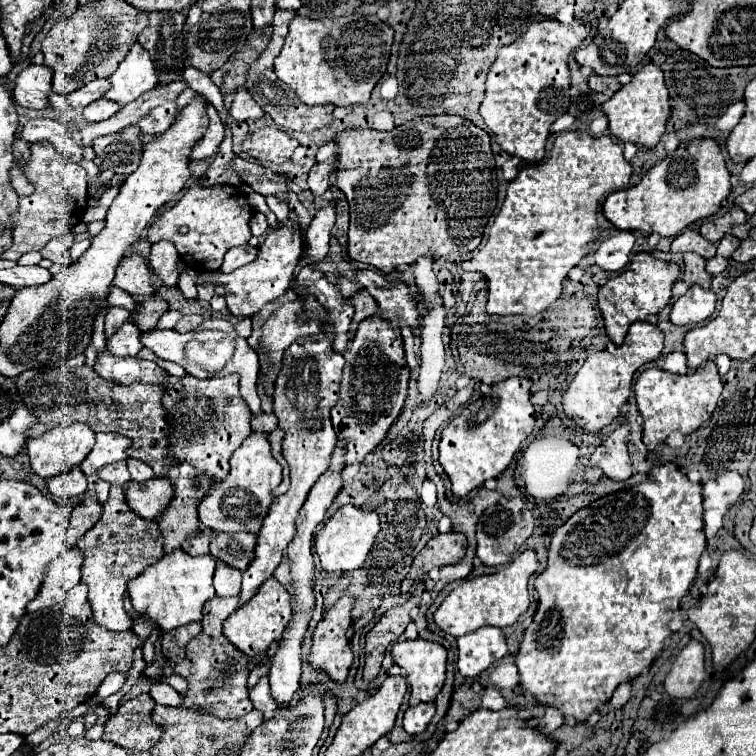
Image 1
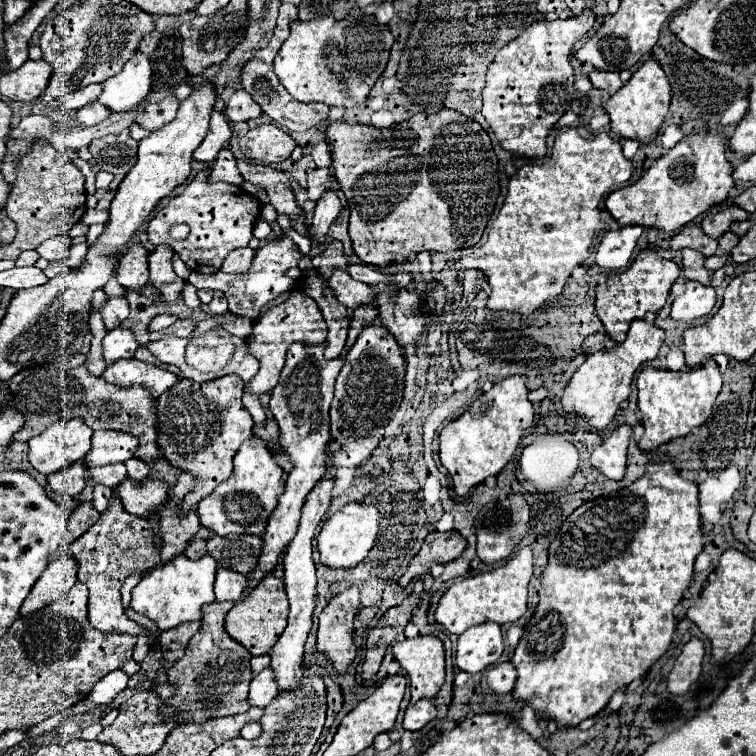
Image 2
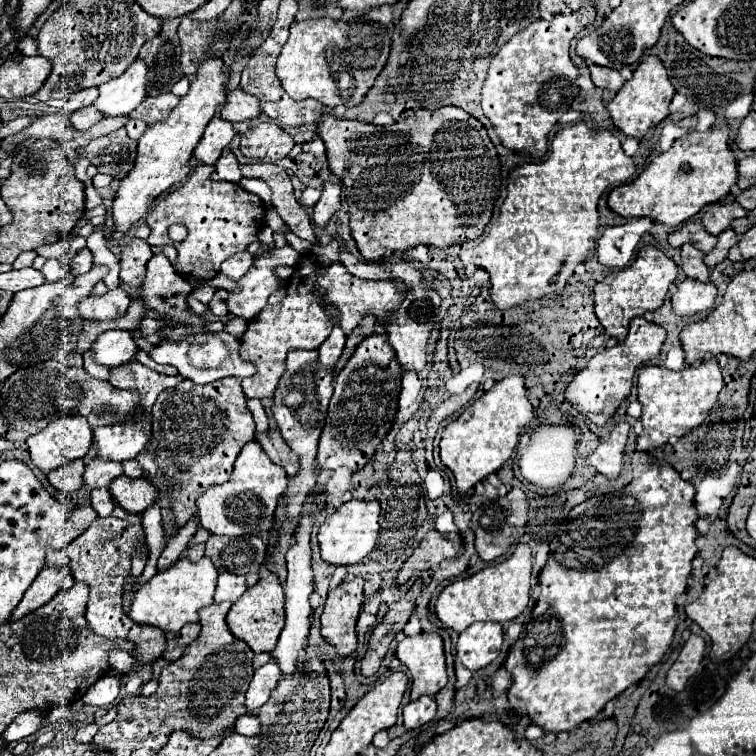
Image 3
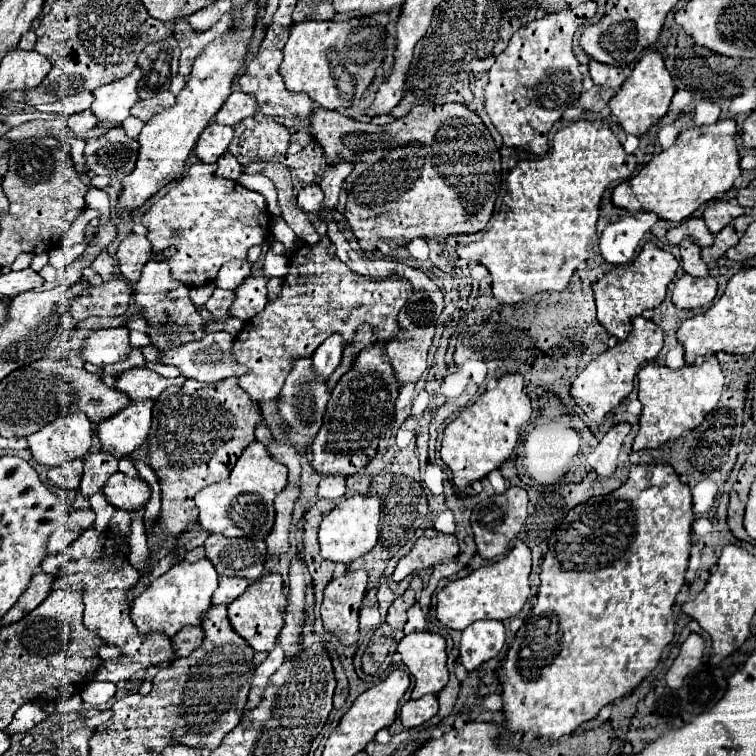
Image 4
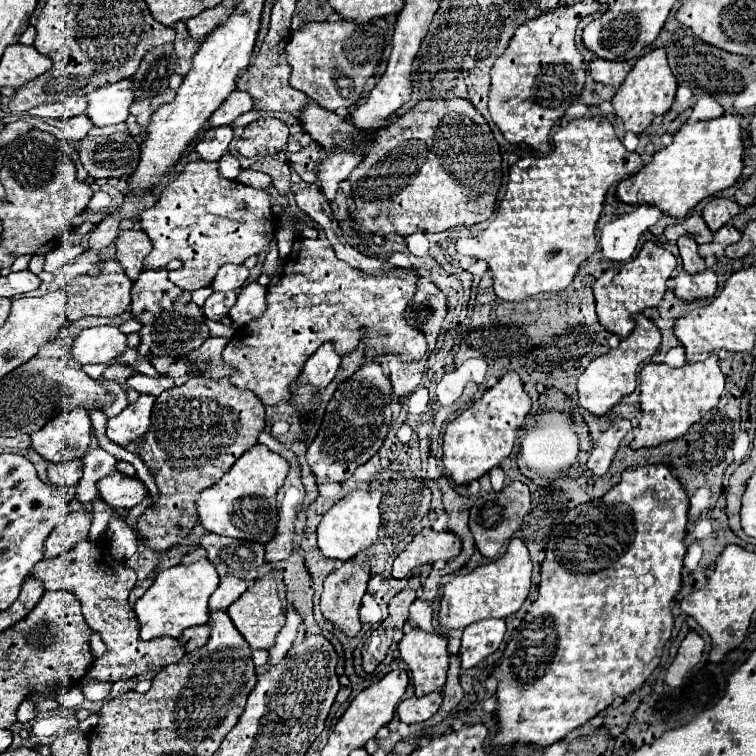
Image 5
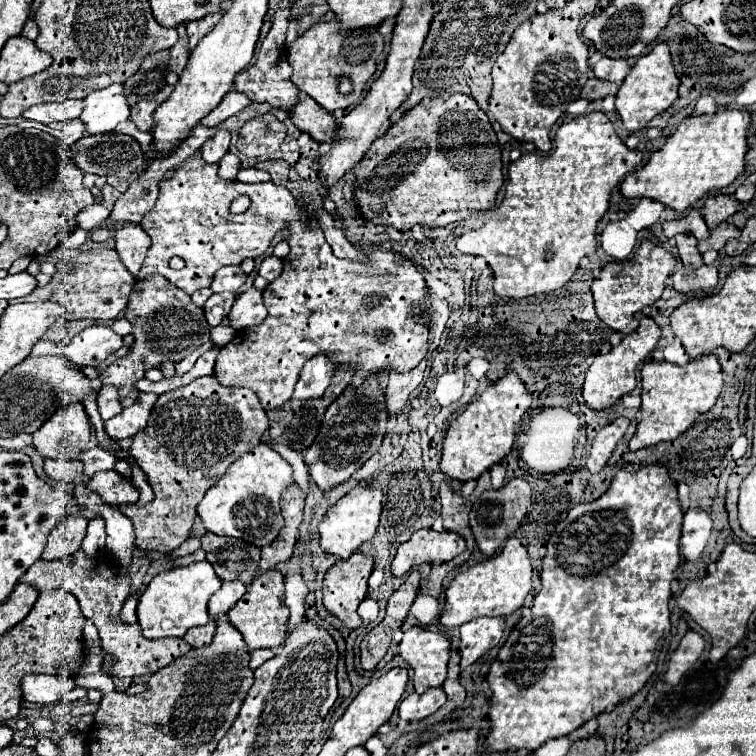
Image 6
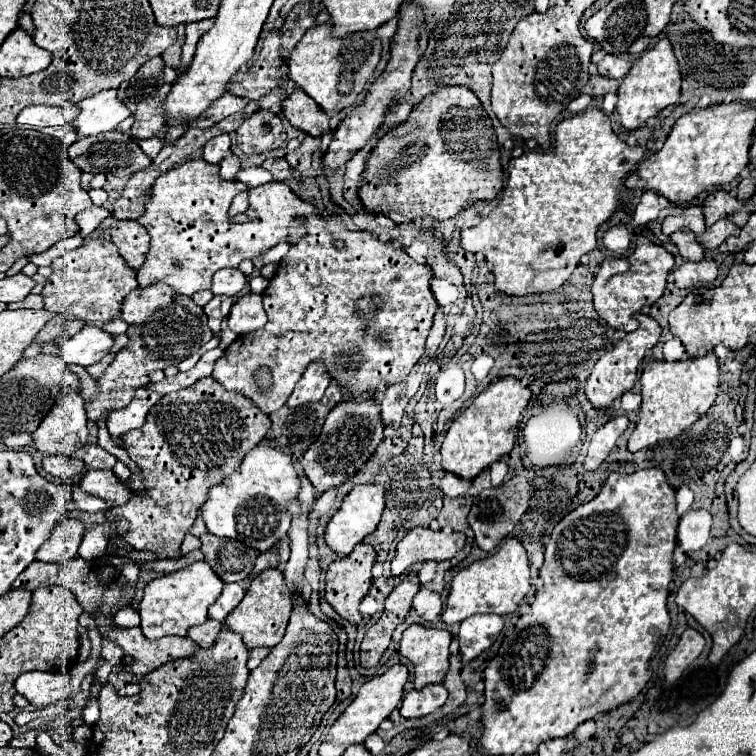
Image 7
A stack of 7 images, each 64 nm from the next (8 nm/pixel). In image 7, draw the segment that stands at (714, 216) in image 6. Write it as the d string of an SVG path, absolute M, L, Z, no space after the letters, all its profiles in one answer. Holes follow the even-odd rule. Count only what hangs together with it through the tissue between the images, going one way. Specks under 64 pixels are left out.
M714 190L712 194L708 194L708 198L704 200L704 216L706 216L706 224L712 226L714 222L718 222L720 218L730 216L732 212L742 208L742 200L730 196L726 190Z

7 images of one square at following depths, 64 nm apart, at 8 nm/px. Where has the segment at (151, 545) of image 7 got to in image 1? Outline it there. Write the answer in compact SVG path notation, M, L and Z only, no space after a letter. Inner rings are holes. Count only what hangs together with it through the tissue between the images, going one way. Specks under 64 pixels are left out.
M186 374L174 386L170 386L162 398L166 420L170 422L168 448L172 458L178 464L186 462L206 472L214 484L228 476L232 452L252 434L252 412L248 412L248 406L240 396L238 380L240 376L236 374L208 380L196 380L194 376Z

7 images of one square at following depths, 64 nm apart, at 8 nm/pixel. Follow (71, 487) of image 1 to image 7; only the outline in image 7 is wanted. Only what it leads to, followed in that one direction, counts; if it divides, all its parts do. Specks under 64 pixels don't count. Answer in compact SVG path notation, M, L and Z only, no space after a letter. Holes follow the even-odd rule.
M48 454L42 460L42 466L48 474L58 476L58 478L74 478L84 472L84 464L76 458L66 458L58 454Z

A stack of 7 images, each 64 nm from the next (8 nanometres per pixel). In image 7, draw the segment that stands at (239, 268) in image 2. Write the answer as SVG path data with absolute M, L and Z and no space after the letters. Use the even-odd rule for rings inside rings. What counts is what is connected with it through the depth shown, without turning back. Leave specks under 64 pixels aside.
M224 268L224 270L218 270L214 274L214 280L212 280L212 292L214 294L224 294L224 296L238 296L242 292L246 284L246 276L240 272L240 270L232 270L232 268Z

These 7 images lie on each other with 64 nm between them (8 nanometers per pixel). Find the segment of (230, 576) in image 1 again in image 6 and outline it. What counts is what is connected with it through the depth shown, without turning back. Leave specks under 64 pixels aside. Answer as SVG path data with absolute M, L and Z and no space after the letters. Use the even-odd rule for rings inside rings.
M238 580L232 582L222 582L222 588L212 596L210 604L208 604L208 612L212 620L218 620L220 616L226 616L228 610L244 596L246 586Z

